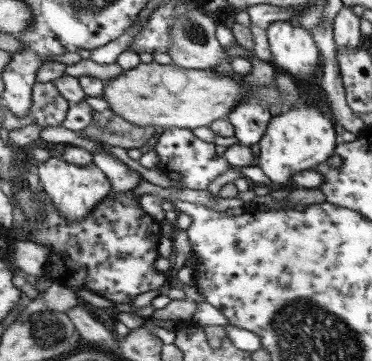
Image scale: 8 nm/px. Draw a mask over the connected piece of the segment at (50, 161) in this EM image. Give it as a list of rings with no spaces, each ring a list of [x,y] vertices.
[[[49,157],[37,164],[39,186],[52,201],[54,207],[69,223],[81,221],[102,200],[110,190],[107,176],[94,164],[76,166],[58,157]]]

